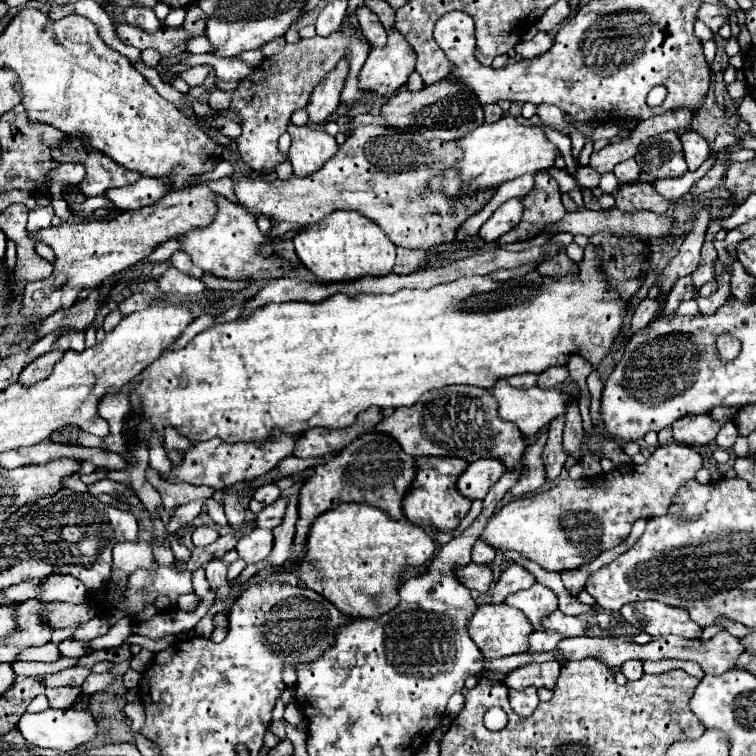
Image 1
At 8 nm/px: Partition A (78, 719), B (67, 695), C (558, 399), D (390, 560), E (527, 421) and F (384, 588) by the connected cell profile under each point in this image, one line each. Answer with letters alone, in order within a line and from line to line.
A
B
C E
D F

